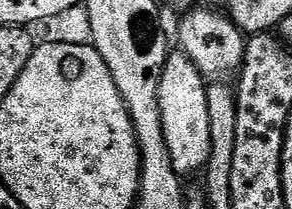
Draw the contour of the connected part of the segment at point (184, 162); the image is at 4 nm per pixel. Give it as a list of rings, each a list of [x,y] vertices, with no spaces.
[[[171,51],[167,54],[167,61],[163,65],[163,74],[161,75],[161,83],[157,87],[157,103],[160,107],[161,113],[161,127],[165,131],[165,147],[169,147],[169,159],[173,163],[173,171],[179,173],[180,178],[187,179],[190,173],[195,175],[202,174],[209,163],[209,99],[207,98],[207,86],[208,82],[205,80],[204,75],[200,73],[198,67],[192,63],[190,58],[182,51]]]

